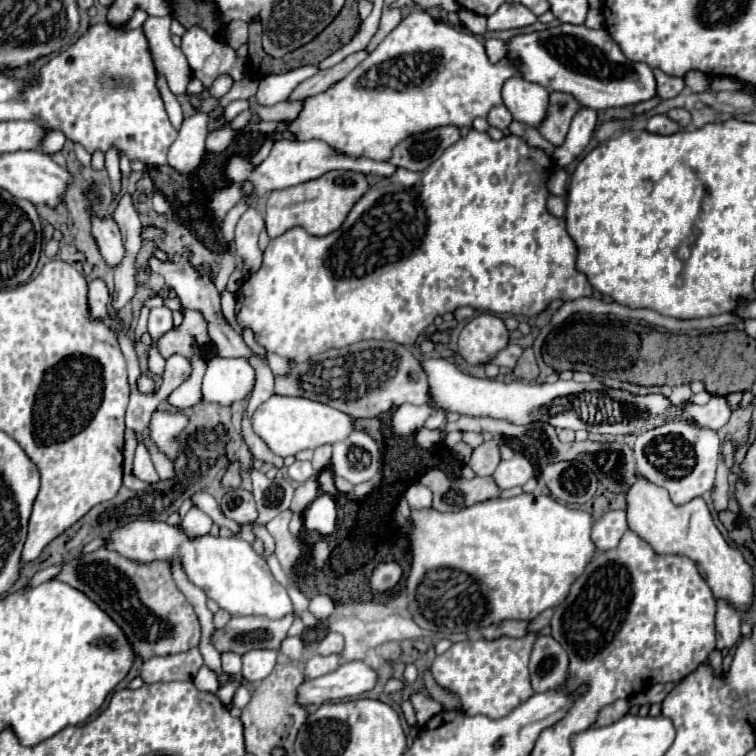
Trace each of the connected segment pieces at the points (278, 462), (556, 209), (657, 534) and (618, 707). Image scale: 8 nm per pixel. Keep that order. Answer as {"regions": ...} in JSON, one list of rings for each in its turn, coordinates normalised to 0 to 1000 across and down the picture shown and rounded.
{"regions":[[[[323,549],[323,554],[320,554],[320,578],[323,578],[325,589],[333,594],[333,599],[336,599],[339,607],[347,607],[349,612],[362,615],[362,618],[376,618],[376,607],[368,604],[368,602],[362,602],[362,599],[354,594],[354,589],[333,570],[331,554],[328,554],[325,549]]],[[[728,258],[725,261],[725,279],[733,284],[733,287],[746,287],[746,279],[749,279],[749,269],[743,261],[735,261],[735,258]]],[[[844,628],[828,652],[828,676],[831,697],[841,708],[854,713],[854,718],[860,718],[865,729],[913,737],[923,747],[926,761],[931,761],[947,792],[960,792],[976,806],[984,806],[995,798],[995,753],[984,742],[981,731],[976,726],[966,726],[955,705],[947,700],[934,663],[929,657],[921,657],[905,668],[892,668],[878,644],[870,644],[854,631]]],[[[820,925],[820,927],[812,927],[810,933],[799,935],[791,946],[791,954],[788,954],[788,962],[799,962],[799,959],[807,959],[807,956],[815,956],[817,951],[823,951],[828,943],[831,943],[831,927]]]]}

